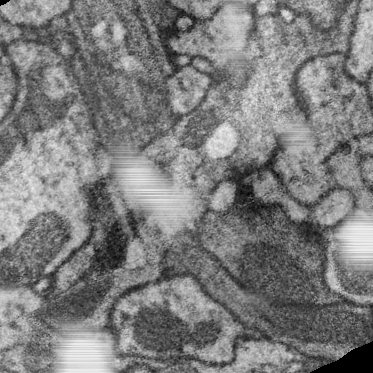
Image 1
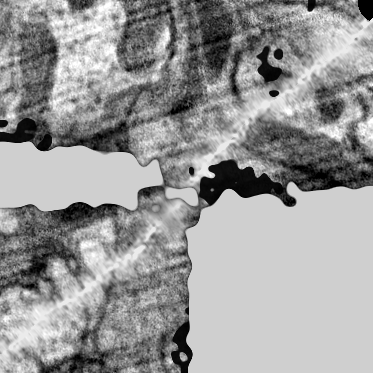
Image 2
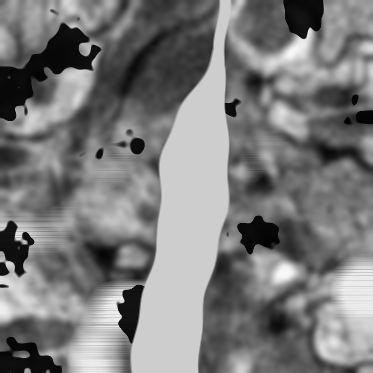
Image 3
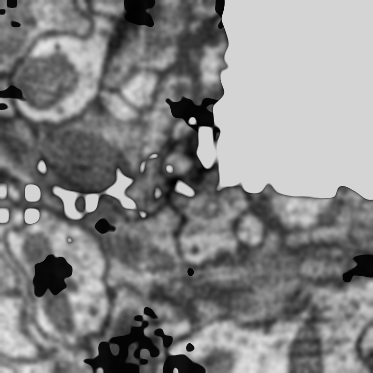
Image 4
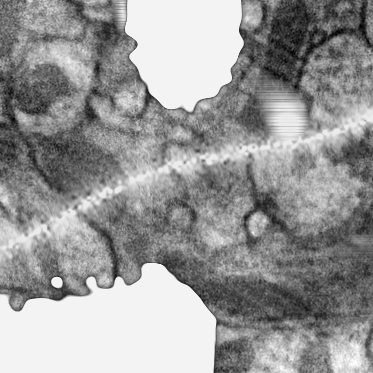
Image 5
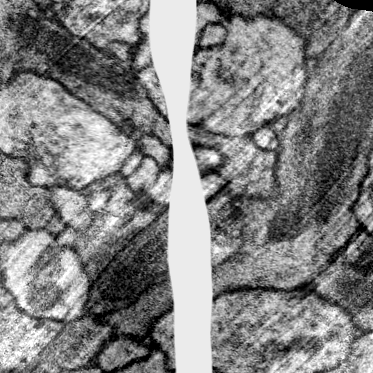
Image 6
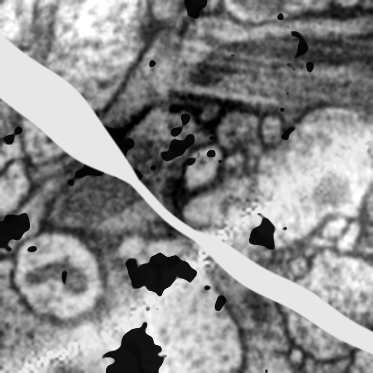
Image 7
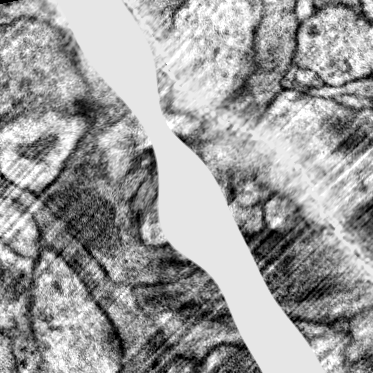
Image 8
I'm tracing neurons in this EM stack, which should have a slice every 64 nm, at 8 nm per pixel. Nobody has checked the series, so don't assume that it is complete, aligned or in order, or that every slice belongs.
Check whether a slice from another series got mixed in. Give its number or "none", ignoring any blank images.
none

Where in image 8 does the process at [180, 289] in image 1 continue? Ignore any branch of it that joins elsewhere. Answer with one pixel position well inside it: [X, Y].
[80, 348]

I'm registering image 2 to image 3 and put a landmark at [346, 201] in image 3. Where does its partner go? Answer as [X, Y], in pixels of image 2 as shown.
[173, 303]

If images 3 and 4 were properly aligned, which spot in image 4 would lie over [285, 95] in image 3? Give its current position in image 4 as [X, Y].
[117, 78]

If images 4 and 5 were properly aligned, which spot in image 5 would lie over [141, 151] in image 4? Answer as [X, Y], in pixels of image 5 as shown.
[132, 157]

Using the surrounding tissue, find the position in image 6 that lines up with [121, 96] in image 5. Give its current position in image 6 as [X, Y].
[59, 213]

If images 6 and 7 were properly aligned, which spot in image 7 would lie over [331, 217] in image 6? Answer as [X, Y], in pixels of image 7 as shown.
[220, 43]

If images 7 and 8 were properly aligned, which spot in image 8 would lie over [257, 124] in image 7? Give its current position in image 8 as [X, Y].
[261, 221]

